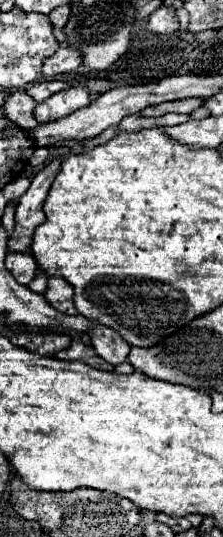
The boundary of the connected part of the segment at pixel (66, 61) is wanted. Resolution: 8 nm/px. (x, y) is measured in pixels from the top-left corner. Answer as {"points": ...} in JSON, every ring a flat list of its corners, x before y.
{"points":[[59,47,59,51,43,63,43,75,53,77,59,73,69,73,77,69,81,63,83,63,83,53,79,53,79,49]]}

